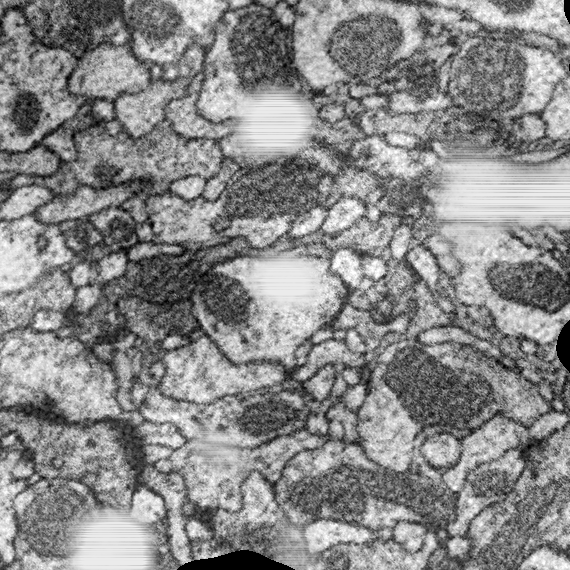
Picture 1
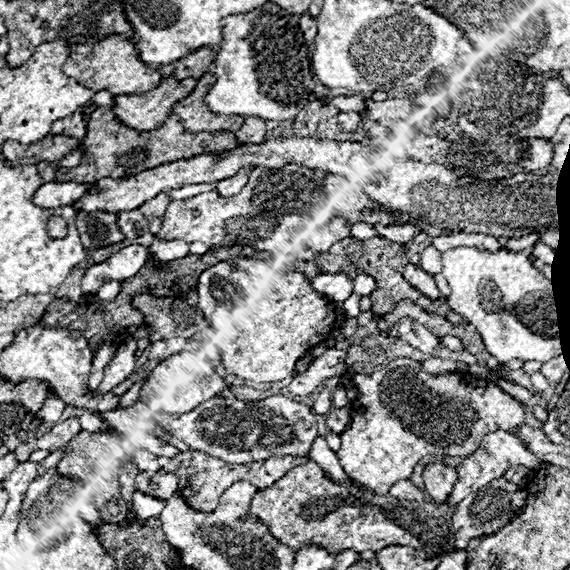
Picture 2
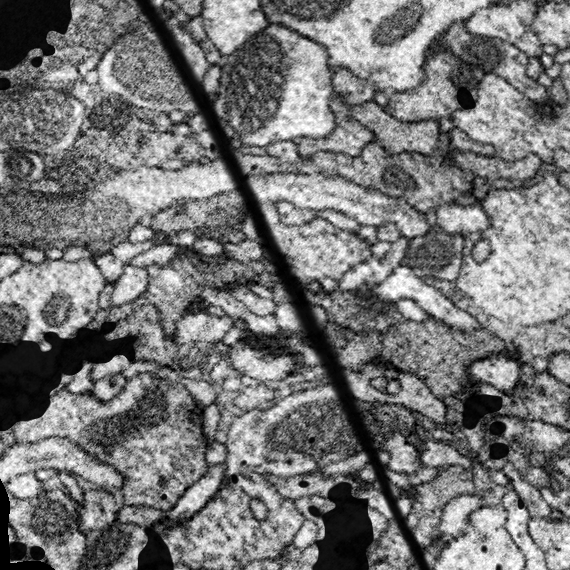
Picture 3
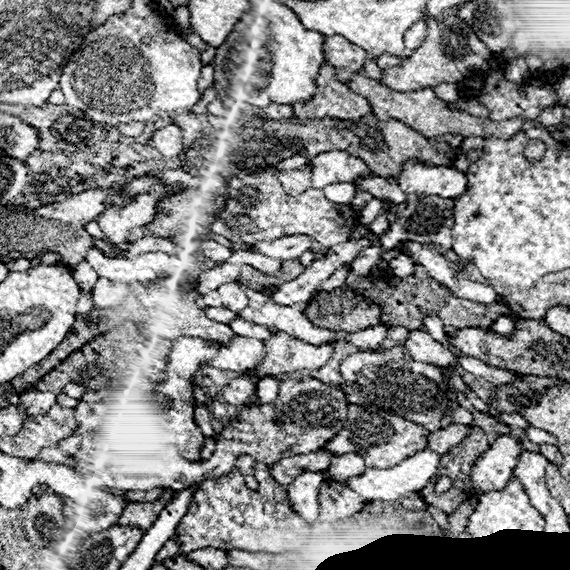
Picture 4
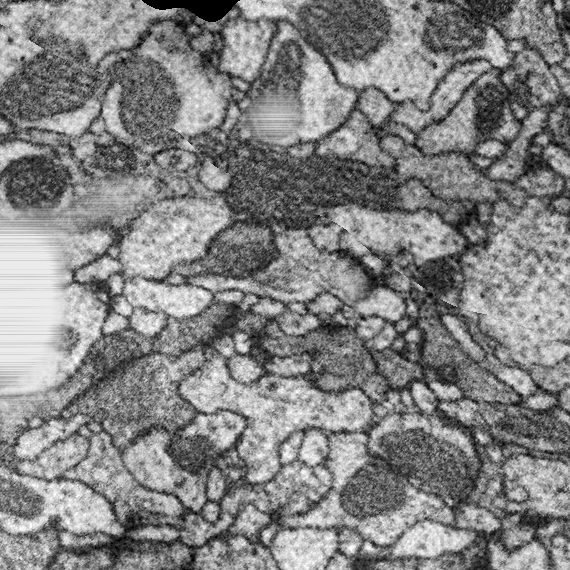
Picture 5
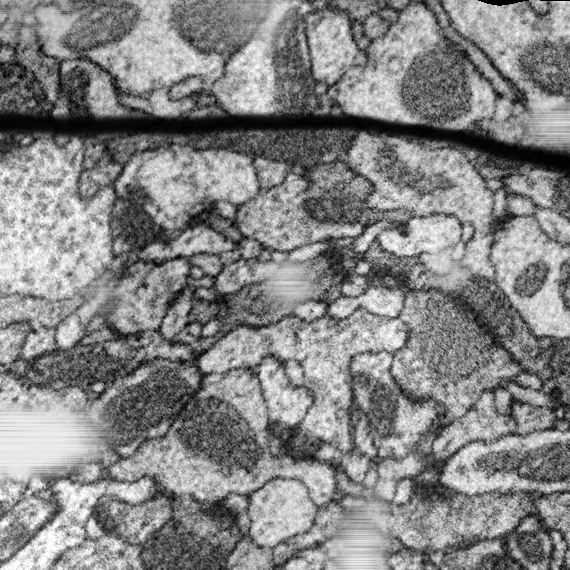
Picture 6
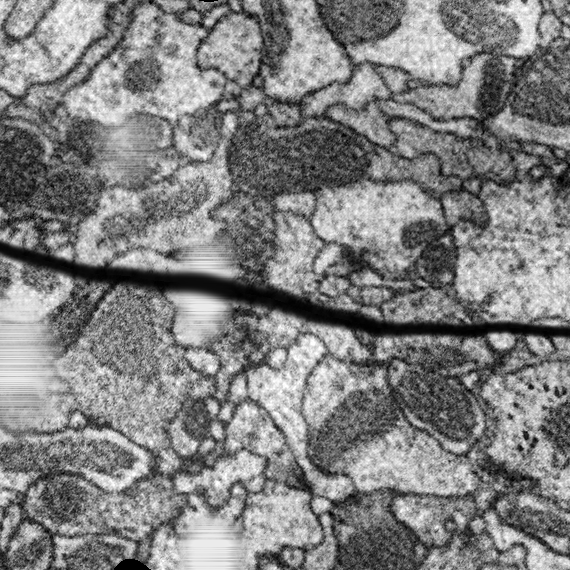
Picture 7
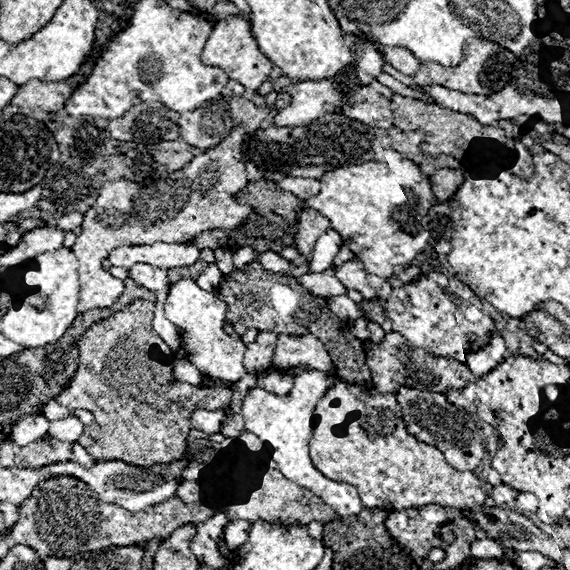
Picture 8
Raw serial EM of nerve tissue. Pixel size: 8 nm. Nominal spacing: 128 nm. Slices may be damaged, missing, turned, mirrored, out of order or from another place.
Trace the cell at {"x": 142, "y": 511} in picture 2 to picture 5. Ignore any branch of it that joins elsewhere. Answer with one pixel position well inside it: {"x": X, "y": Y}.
{"x": 428, "y": 540}

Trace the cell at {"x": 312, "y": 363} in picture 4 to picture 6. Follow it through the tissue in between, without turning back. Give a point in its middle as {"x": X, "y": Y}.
{"x": 323, "y": 348}

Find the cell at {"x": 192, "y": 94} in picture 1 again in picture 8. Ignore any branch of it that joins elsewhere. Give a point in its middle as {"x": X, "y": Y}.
{"x": 375, "y": 101}

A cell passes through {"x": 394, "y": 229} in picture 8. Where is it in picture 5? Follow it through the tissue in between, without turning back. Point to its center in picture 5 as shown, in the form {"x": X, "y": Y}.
{"x": 424, "y": 235}

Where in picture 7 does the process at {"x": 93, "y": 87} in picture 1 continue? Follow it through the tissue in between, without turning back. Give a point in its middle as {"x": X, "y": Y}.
{"x": 486, "y": 82}

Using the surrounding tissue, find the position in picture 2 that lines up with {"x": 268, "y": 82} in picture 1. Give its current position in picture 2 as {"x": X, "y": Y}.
{"x": 284, "y": 86}

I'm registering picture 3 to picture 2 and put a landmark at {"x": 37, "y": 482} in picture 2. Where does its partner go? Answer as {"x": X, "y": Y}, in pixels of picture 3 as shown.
{"x": 502, "y": 511}

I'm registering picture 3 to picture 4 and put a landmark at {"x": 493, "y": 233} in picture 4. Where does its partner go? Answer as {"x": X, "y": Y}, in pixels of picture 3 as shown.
{"x": 498, "y": 269}

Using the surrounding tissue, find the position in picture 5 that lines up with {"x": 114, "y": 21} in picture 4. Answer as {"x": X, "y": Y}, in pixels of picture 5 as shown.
{"x": 150, "y": 42}

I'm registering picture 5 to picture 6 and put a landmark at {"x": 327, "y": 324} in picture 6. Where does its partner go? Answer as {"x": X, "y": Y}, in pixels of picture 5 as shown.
{"x": 262, "y": 383}

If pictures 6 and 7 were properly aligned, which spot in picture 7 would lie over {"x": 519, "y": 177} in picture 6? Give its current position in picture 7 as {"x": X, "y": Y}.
{"x": 51, "y": 219}

